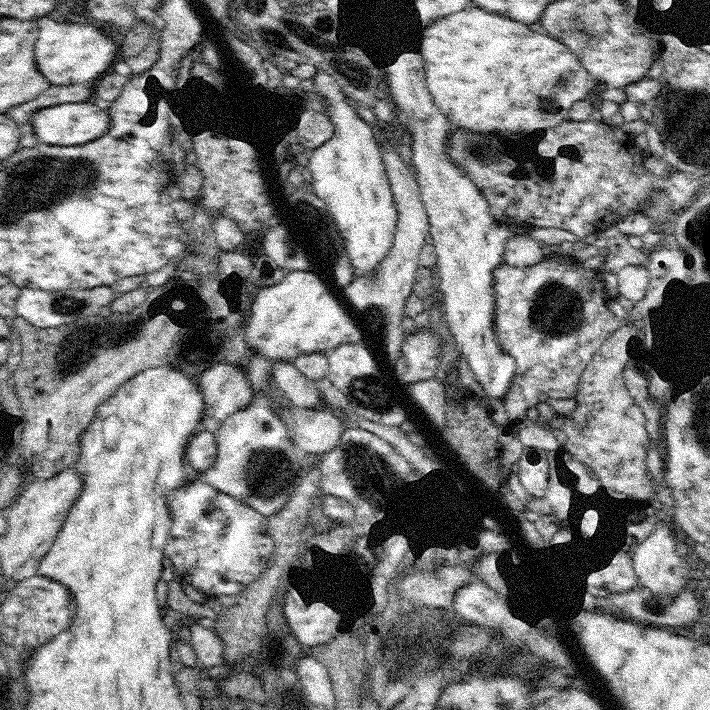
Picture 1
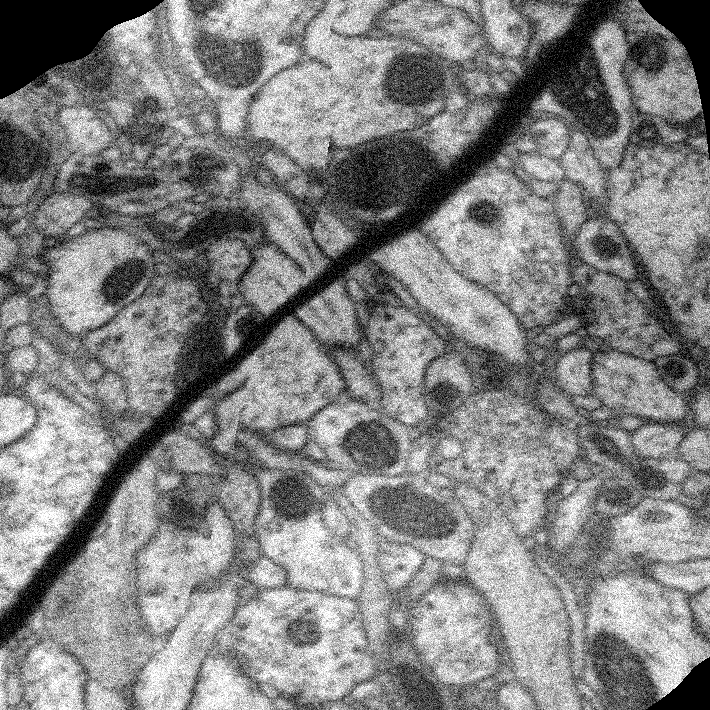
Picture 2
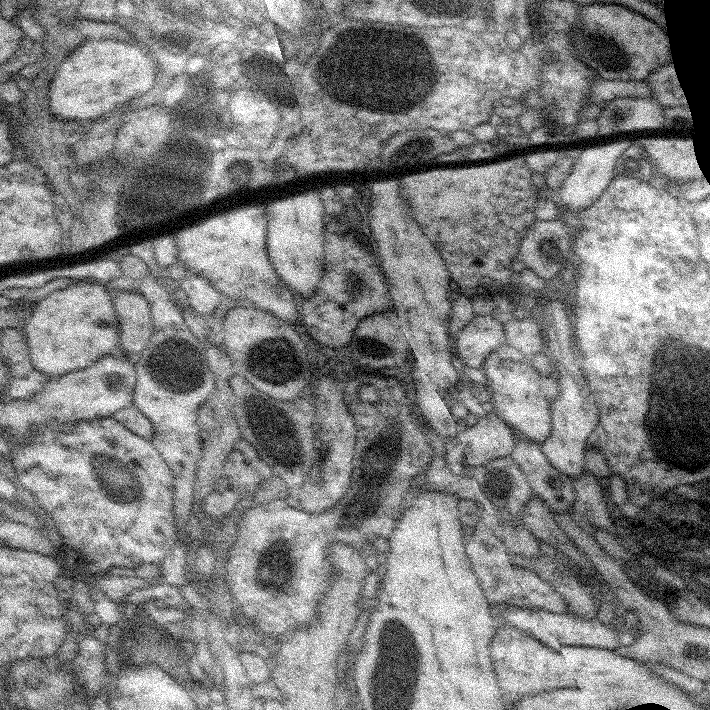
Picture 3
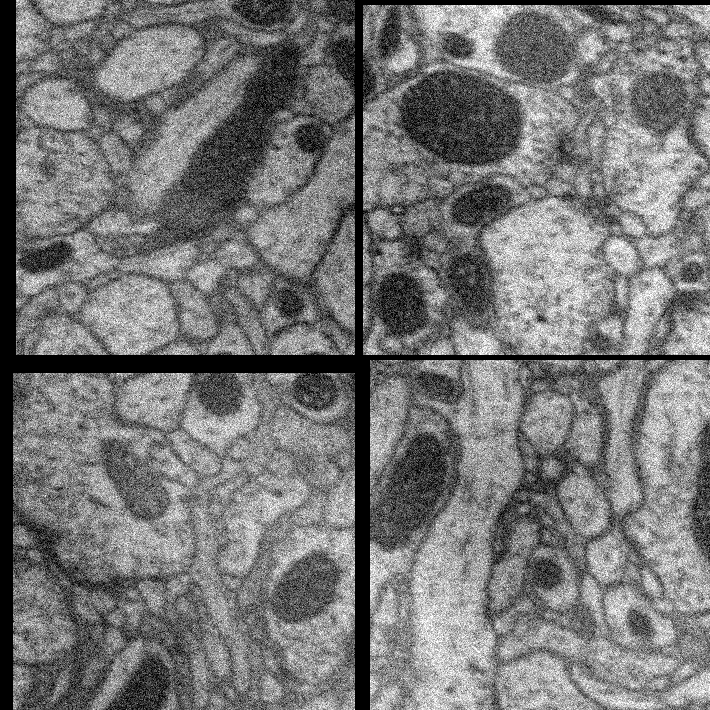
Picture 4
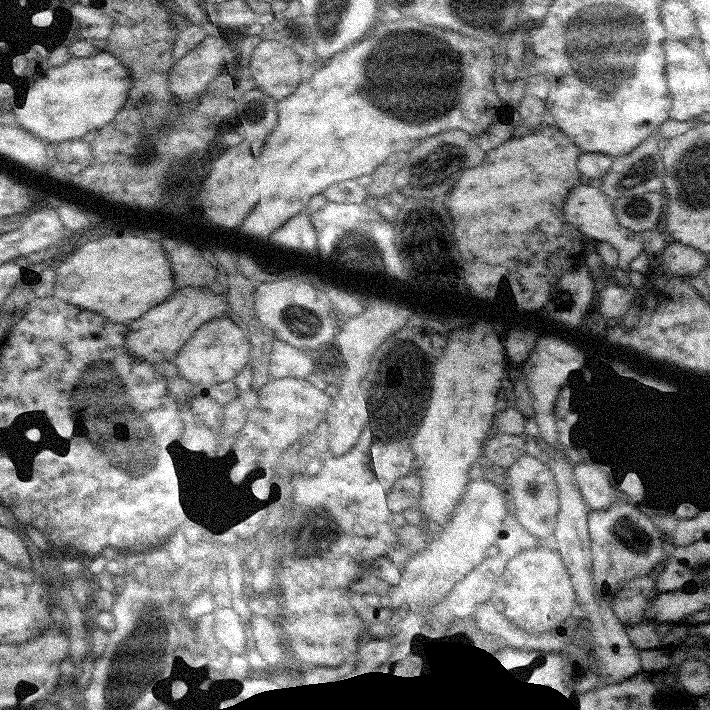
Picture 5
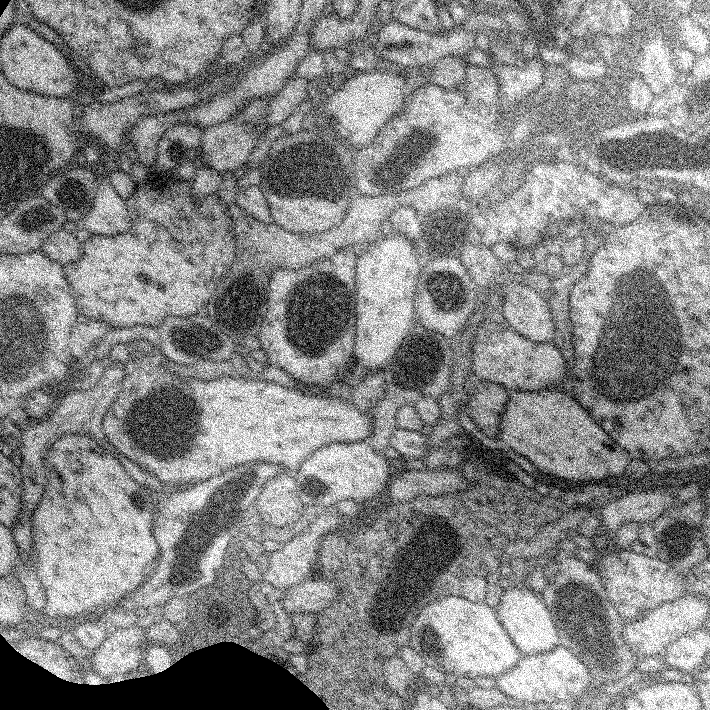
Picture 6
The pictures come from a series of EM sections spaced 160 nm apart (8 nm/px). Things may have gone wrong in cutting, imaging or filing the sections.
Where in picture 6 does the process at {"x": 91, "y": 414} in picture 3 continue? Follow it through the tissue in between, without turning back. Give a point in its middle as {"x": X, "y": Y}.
{"x": 500, "y": 356}

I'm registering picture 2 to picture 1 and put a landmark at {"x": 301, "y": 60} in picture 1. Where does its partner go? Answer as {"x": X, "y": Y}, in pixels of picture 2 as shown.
{"x": 174, "y": 199}

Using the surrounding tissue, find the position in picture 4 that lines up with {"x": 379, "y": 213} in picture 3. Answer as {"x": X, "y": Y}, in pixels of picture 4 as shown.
{"x": 450, "y": 290}

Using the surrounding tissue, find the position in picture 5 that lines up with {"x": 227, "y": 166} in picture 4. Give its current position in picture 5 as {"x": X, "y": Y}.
{"x": 180, "y": 190}

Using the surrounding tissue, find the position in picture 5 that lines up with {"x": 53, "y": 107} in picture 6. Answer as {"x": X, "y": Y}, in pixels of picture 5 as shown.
{"x": 694, "y": 264}

